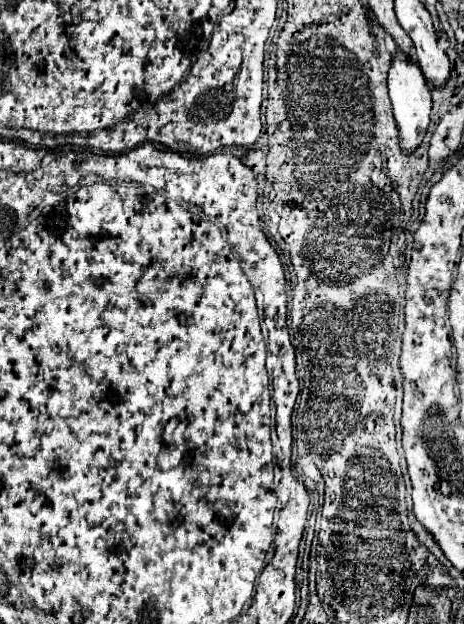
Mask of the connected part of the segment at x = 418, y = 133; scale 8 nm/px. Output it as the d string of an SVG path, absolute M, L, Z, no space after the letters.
M397 50L397 56L393 58L393 64L389 68L387 84L389 84L389 98L391 98L391 104L393 104L395 122L399 126L399 146L405 152L411 154L421 144L421 140L425 138L427 128L429 128L431 92L429 92L427 82L425 82L423 74L421 74L421 68L411 58L403 56L399 50Z

